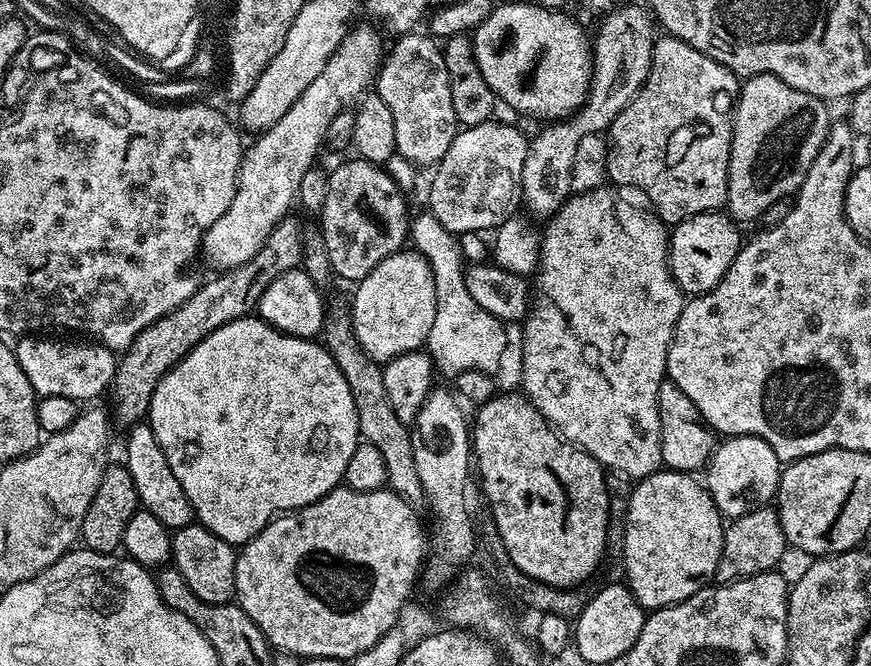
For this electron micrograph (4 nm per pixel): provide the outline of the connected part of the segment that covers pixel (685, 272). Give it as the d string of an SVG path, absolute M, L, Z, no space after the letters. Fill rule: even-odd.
M717 210L691 216L689 220L681 220L679 224L671 229L670 267L672 277L676 279L676 284L680 287L681 292L685 294L699 294L701 292L709 292L714 286L718 286L718 282L724 277L726 270L730 270L734 258L740 253L742 247L740 232L735 227L739 228L731 216Z

